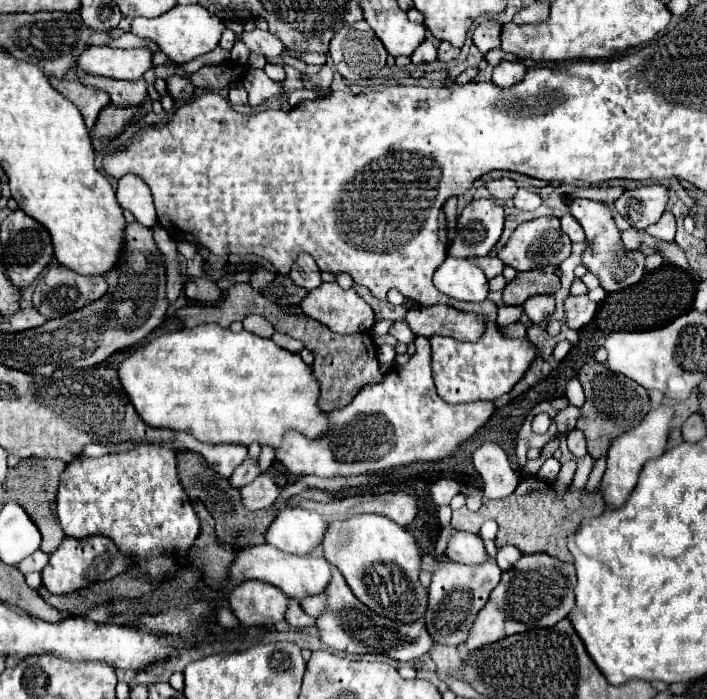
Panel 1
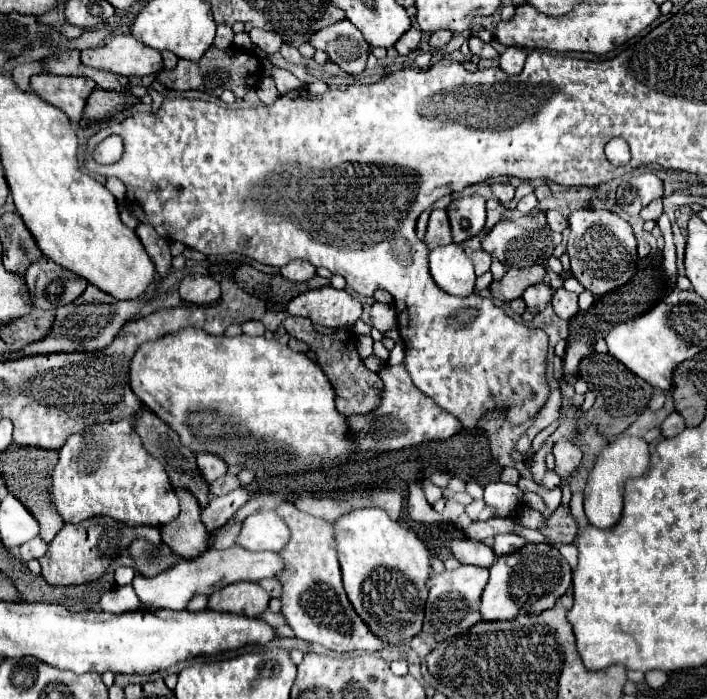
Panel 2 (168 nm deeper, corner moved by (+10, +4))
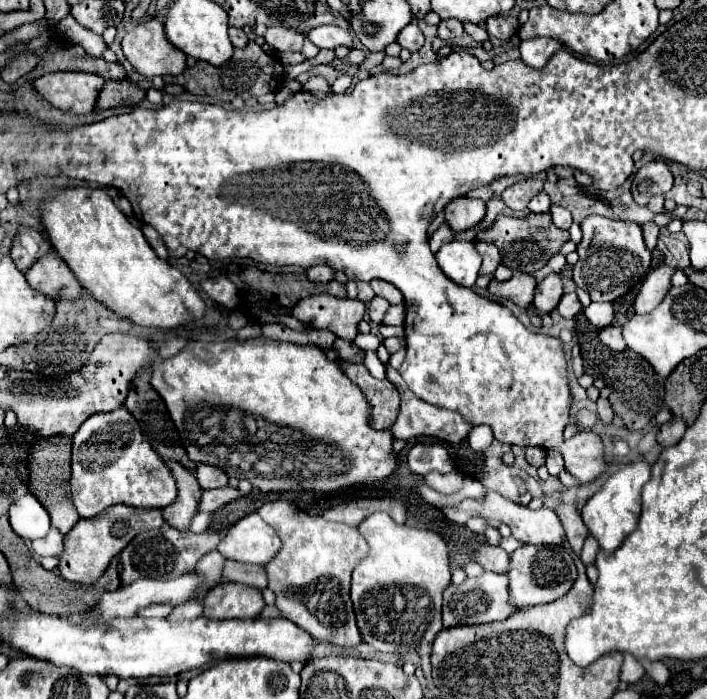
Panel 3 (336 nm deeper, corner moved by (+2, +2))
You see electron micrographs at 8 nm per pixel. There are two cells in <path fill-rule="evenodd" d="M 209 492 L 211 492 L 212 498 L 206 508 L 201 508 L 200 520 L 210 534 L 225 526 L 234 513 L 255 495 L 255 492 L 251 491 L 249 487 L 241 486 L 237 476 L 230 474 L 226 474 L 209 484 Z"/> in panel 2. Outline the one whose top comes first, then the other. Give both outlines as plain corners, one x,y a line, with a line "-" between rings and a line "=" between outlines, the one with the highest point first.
226,474
209,484
209,492
211,492
212,497
218,497
227,495
227,493
231,493
240,486
237,476
=
247,486
227,493
227,495
212,497
206,508
201,508
200,520
210,534
227,524
234,513
245,505
255,495

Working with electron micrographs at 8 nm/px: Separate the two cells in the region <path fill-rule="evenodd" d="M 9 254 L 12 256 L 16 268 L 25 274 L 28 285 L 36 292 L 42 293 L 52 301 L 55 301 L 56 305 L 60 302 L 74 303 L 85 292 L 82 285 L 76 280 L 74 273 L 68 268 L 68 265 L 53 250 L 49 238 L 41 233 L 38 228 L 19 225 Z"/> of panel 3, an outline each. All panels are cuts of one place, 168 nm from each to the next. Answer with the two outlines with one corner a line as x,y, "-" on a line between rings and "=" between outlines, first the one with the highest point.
19,225
12,241
10,256
20,272
26,273
40,257
53,250
49,238
38,228
=
55,250
35,261
25,273
26,281
36,292
55,301
74,303
85,292
74,273

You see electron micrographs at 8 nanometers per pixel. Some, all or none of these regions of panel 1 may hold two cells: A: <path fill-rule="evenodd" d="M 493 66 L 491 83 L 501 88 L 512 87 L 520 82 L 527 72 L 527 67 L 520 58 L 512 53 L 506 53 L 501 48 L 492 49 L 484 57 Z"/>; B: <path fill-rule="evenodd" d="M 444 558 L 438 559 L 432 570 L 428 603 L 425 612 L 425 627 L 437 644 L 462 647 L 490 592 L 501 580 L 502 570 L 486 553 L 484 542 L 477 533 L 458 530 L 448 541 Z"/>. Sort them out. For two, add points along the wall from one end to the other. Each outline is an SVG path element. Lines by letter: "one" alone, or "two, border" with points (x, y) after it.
A: two, border (520, 62), (502, 60), (493, 66)
B: two, border (443, 558), (468, 564), (478, 564), (491, 560)

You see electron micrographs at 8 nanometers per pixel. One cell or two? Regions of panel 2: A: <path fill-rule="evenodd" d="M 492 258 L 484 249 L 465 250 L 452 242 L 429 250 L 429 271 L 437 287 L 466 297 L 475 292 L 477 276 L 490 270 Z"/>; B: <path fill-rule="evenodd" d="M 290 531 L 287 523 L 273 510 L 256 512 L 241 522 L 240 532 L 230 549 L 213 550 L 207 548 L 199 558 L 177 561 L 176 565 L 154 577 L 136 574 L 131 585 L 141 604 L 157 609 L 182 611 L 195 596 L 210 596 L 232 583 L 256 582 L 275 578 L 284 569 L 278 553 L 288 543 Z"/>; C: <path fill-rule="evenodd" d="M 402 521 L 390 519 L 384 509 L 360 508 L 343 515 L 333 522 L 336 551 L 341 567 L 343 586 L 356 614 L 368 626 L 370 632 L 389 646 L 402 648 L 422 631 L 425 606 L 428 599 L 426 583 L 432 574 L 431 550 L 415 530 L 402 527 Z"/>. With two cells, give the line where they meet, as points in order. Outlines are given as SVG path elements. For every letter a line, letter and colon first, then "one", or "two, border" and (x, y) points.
A: two, border (466, 250), (466, 255), (471, 260), (474, 272), (477, 275)
B: two, border (234, 544), (252, 551), (269, 550), (277, 553)
C: one

